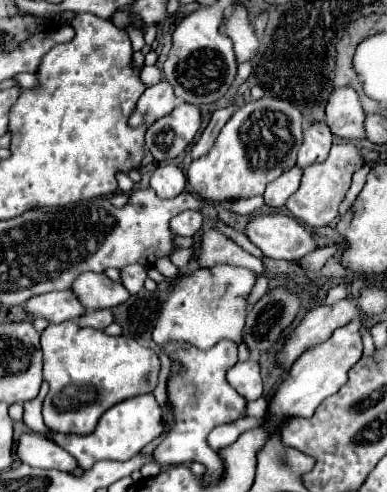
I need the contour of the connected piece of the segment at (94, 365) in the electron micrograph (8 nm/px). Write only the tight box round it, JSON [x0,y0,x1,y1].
[41,321,161,435]

